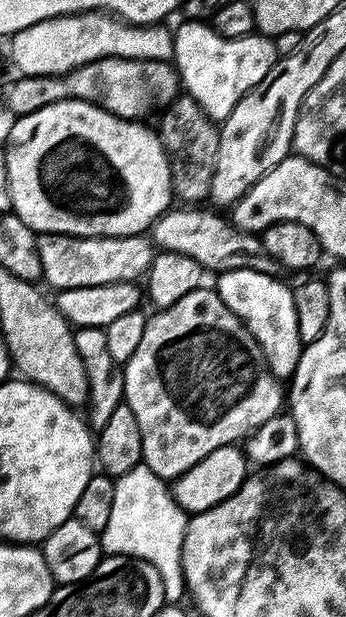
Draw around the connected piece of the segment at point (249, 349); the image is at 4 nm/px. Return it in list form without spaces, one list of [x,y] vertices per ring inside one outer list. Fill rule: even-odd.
[[[198,287],[190,294],[186,294],[184,298],[178,298],[178,302],[174,302],[169,308],[153,311],[147,317],[138,348],[134,350],[134,354],[128,362],[123,365],[124,403],[130,406],[130,410],[134,410],[134,418],[138,418],[138,430],[142,434],[142,454],[144,455],[142,463],[150,470],[154,470],[154,474],[161,476],[165,482],[173,482],[196,463],[201,462],[202,458],[206,458],[211,451],[227,444],[243,441],[254,429],[262,426],[262,422],[270,422],[270,418],[281,415],[286,404],[285,385],[280,385],[283,383],[274,378],[271,372],[262,371],[261,365],[258,363],[260,359],[261,354],[259,348],[256,347],[256,339],[250,334],[248,327],[225,306],[220,295],[211,287]]]

